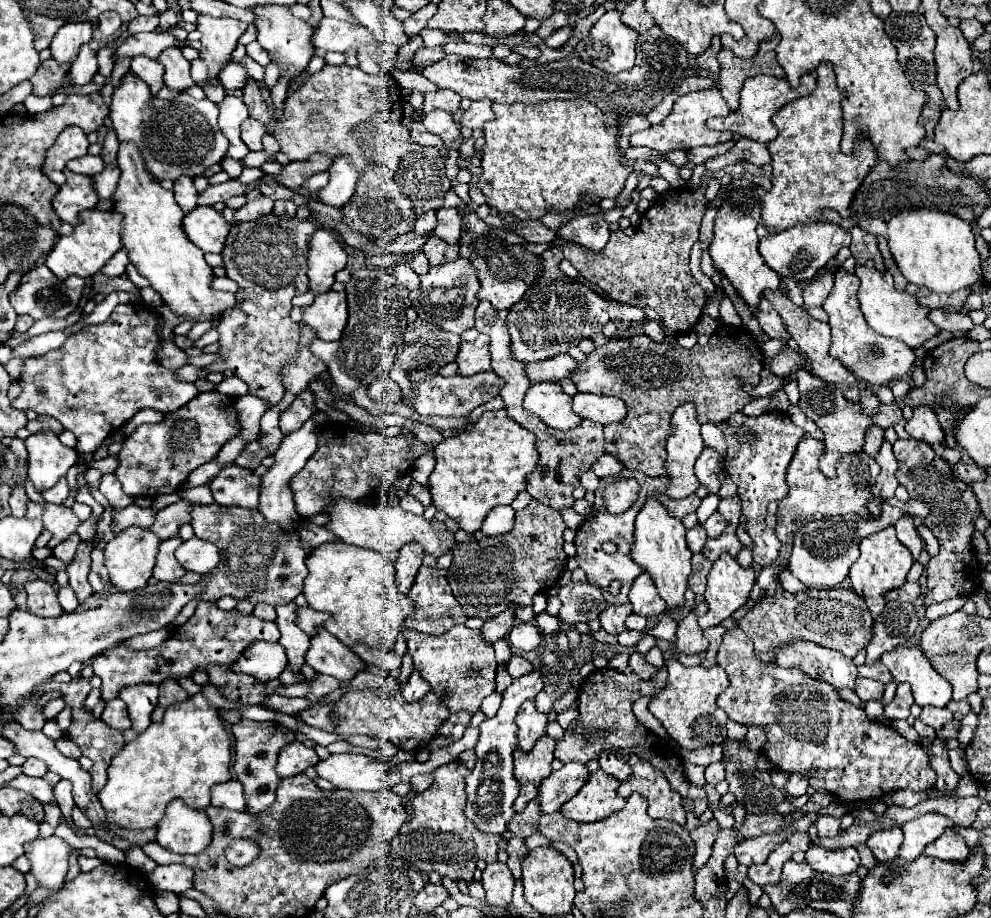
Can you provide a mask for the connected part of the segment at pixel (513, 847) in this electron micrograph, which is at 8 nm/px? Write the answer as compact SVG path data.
M509 838L509 842L507 842L507 856L509 856L507 866L513 872L515 880L521 878L521 862L527 854L529 854L529 848L525 846L525 842L521 838Z

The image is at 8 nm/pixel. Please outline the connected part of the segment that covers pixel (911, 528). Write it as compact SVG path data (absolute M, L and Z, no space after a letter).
M903 516L895 522L895 530L897 530L897 538L911 550L913 558L917 560L919 554L921 554L921 548L923 548L923 542L921 538L917 536L917 530L915 530L915 522L911 516Z

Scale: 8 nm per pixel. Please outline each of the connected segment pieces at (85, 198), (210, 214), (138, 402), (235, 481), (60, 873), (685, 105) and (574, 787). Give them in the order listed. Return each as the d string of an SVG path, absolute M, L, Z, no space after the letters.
M65 170L67 182L61 186L59 194L53 198L53 210L63 222L69 222L73 226L81 224L79 214L83 210L93 210L99 202L99 196L93 188L93 178L75 174L71 170Z
M197 206L185 216L183 228L189 240L193 240L193 244L197 244L203 252L221 254L231 224L211 206Z
M119 304L107 322L71 334L57 350L27 358L19 376L23 392L11 406L57 418L75 434L77 452L93 454L135 412L143 408L175 412L199 394L195 384L177 380L173 370L157 362L157 346L155 312L145 304Z
M232 463L232 467L224 467L224 474L213 478L210 489L217 504L257 508L259 484L261 478L255 476L252 470Z
M57 836L37 838L25 846L25 856L29 858L31 874L35 876L37 886L59 890L65 884L71 850L73 848Z
M717 88L685 94L679 100L675 100L671 114L661 124L651 126L649 130L643 130L643 132L635 132L629 142L631 142L631 146L647 146L647 148L657 150L661 154L671 152L671 150L691 150L691 148L697 148L697 146L715 146L715 144L721 144L721 142L727 140L723 136L725 132L709 130L705 126L705 122L711 116L727 116L729 112L731 110L729 110L727 102L723 100L723 96Z
M567 762L561 770L551 772L539 788L539 806L545 814L557 812L587 782L589 772L581 762Z

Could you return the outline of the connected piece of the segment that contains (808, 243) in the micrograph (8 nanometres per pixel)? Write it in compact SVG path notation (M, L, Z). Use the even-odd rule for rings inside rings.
M817 222L807 226L793 226L783 230L781 234L771 234L759 242L759 254L765 264L775 270L779 276L791 276L795 280L811 280L821 266L825 266L831 258L837 256L841 246L849 246L851 234L843 230L839 224Z

